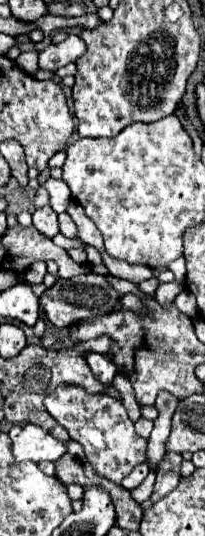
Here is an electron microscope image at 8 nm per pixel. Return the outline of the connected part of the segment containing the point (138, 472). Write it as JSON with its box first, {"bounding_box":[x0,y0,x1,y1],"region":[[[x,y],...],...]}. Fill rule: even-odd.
{"bounding_box":[122,463,150,489],"region":[[[140,463],[140,465],[136,465],[134,469],[132,469],[132,473],[128,475],[128,477],[124,477],[124,481],[122,481],[122,487],[124,489],[134,489],[134,487],[138,487],[142,481],[144,481],[144,477],[150,473],[150,469],[148,469],[148,463]]]}

